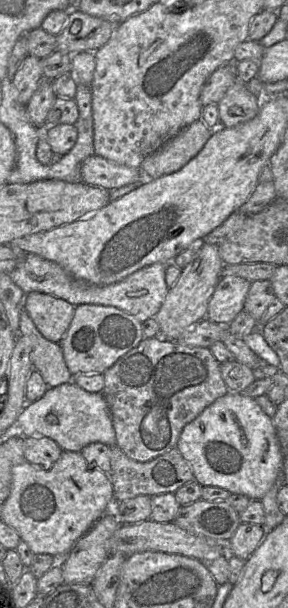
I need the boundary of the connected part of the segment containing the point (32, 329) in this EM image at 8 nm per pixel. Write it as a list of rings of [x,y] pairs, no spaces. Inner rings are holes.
[[[23,308],[19,315],[18,334],[29,338],[33,369],[41,374],[49,387],[72,381],[73,376],[66,366],[60,344],[45,339]]]

